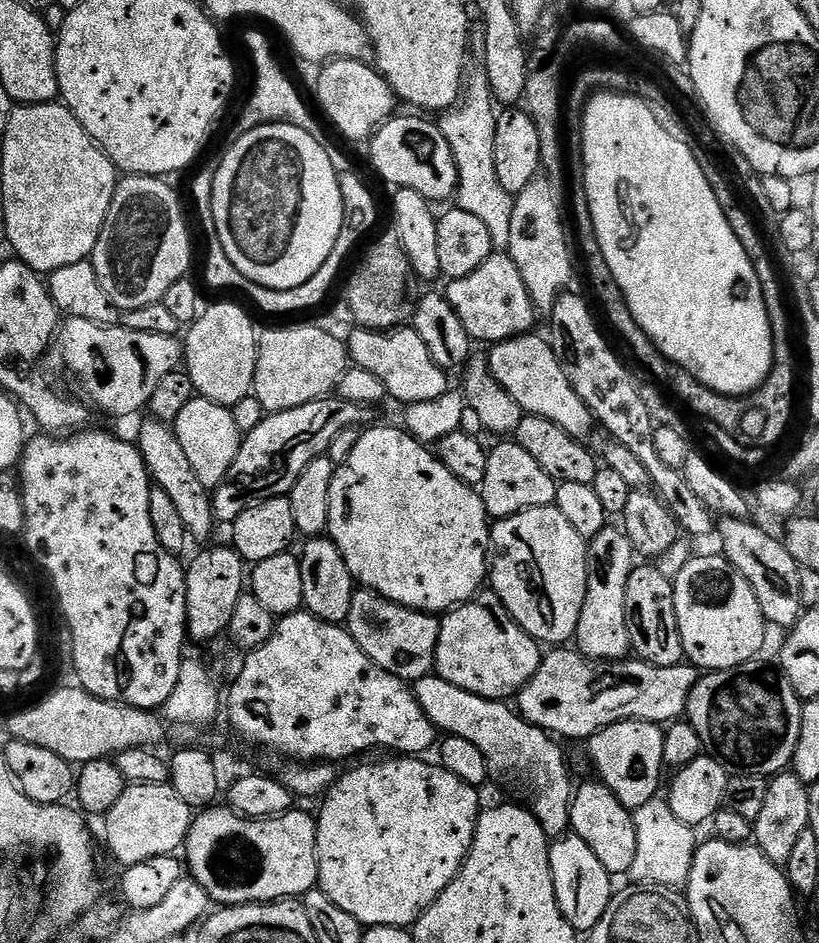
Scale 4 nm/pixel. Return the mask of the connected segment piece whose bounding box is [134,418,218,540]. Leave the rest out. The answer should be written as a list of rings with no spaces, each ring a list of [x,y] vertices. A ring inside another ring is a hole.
[[[151,418],[140,428],[140,433],[134,437],[142,458],[148,467],[148,475],[155,487],[166,490],[166,494],[174,501],[178,515],[186,526],[189,537],[200,540],[208,540],[212,536],[212,527],[217,527],[216,515],[212,512],[212,497],[210,490],[202,486],[202,482],[194,474],[190,461],[178,442],[175,431],[169,425],[163,424],[160,420]]]

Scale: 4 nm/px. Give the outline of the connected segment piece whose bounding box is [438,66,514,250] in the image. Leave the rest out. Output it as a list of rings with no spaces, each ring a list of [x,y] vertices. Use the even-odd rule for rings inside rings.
[[[476,66],[471,69],[470,75],[467,77],[466,83],[462,89],[462,95],[455,108],[449,108],[447,112],[443,113],[439,117],[438,123],[442,134],[446,138],[446,142],[450,142],[450,150],[454,154],[454,162],[456,163],[456,173],[458,174],[458,182],[456,183],[456,195],[454,197],[455,207],[466,210],[466,214],[475,214],[482,223],[486,225],[486,230],[490,230],[490,238],[492,239],[493,249],[504,250],[507,249],[510,242],[510,218],[514,214],[514,197],[506,190],[500,188],[498,182],[498,170],[494,170],[494,130],[496,129],[496,117],[498,115],[497,105],[492,98],[492,91],[488,85],[488,79],[486,78],[486,70],[482,66]]]

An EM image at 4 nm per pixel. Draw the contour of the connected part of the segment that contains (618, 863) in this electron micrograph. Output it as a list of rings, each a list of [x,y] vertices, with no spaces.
[[[593,782],[575,789],[572,797],[571,831],[598,857],[598,862],[606,866],[612,877],[627,877],[634,866],[634,854],[638,854],[638,834],[634,830],[632,812],[614,798],[614,794],[604,784]]]

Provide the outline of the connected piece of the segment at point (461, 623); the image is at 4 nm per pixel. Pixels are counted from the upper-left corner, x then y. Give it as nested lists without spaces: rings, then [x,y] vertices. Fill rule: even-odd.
[[[491,590],[481,591],[440,620],[435,675],[470,694],[511,701],[534,678],[541,659],[541,645],[518,627]]]

